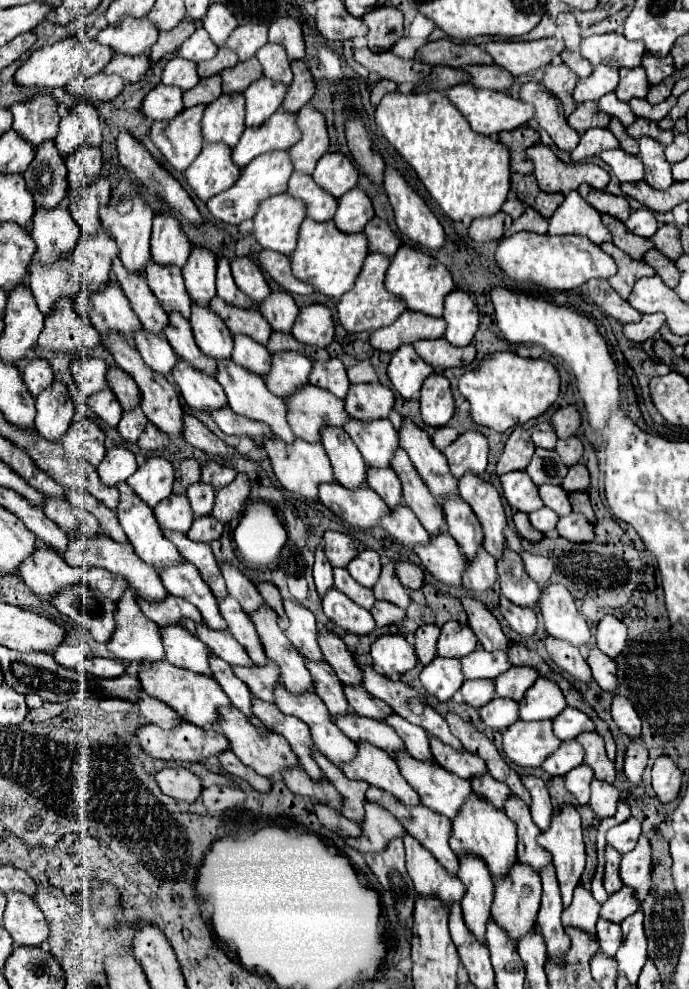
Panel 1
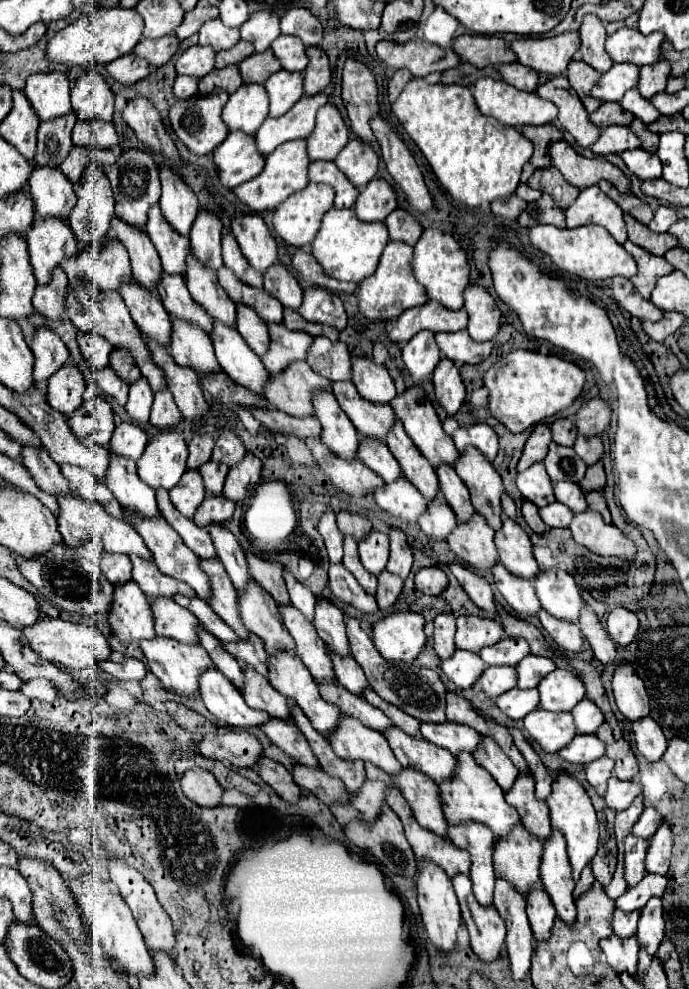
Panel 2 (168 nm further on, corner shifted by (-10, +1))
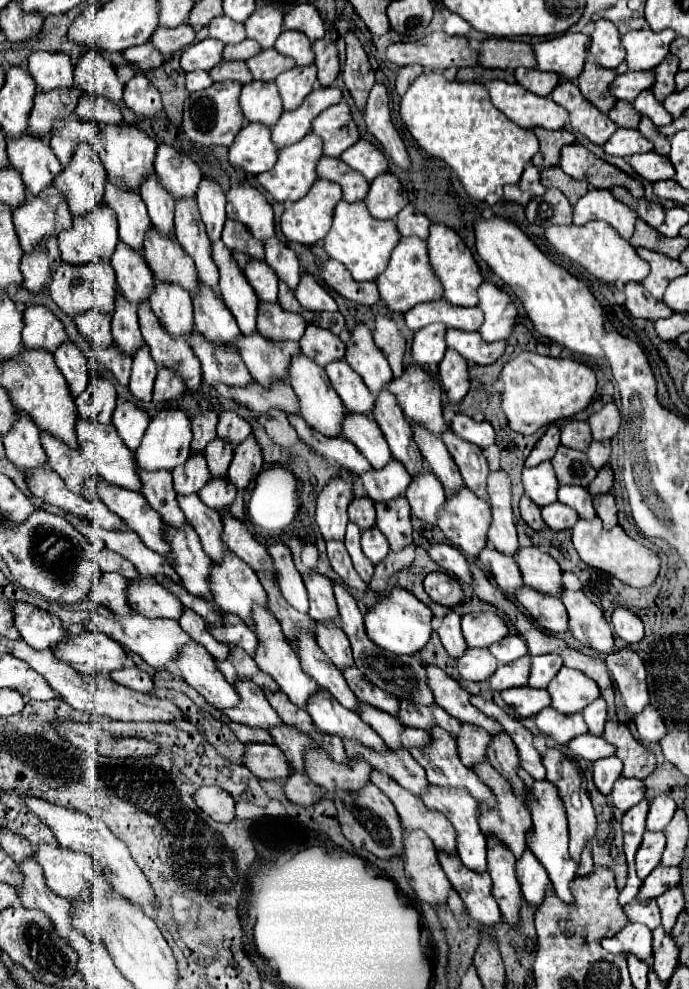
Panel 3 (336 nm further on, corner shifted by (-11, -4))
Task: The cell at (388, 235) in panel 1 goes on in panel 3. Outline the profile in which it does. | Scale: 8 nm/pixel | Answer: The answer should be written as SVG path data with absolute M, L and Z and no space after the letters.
M408 204L404 210L398 212L396 226L398 226L402 236L418 236L418 238L426 240L428 238L430 220L422 212L416 212L412 204Z

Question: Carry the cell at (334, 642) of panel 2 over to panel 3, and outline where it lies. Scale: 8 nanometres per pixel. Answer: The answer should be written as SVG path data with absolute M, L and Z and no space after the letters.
M306 574L302 578L304 578L304 586L308 590L308 600L310 600L308 616L316 622L338 620L338 606L334 600L330 578L322 574Z

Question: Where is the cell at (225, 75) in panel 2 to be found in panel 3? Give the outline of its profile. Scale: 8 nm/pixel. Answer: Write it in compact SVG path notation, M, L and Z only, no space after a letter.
M222 60L218 66L214 66L210 70L210 76L214 78L214 82L218 82L218 80L238 80L240 84L252 82L252 74L250 74L246 62L242 62L242 60L234 60L234 62Z

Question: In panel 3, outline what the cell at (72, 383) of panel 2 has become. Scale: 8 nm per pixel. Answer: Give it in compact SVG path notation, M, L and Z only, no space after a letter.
M66 340L56 348L54 358L56 358L56 366L70 384L72 396L80 396L80 392L84 392L84 388L88 386L88 364L80 348L74 342Z

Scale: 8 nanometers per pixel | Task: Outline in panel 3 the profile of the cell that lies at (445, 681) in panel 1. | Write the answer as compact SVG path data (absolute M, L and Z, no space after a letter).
M470 648L462 658L458 658L458 672L464 680L488 680L496 668L498 662L488 648Z

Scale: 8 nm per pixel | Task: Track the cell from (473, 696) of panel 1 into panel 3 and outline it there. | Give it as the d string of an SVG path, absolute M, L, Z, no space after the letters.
M530 654L512 662L512 664L498 666L498 670L492 674L492 678L488 682L492 684L494 690L502 692L502 690L508 690L508 688L526 686L528 674L530 674Z

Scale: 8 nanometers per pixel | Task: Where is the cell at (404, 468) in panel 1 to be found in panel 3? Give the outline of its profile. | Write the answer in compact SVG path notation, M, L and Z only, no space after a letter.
M382 388L376 396L372 414L388 440L392 456L408 468L410 476L420 474L424 470L424 458L416 448L416 442L412 438L412 426L404 418L404 412L398 406L396 396L392 396L386 388Z

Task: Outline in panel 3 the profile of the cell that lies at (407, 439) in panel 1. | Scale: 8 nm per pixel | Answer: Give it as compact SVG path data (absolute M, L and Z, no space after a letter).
M406 366L402 376L392 378L388 390L398 398L398 404L410 420L422 422L436 436L442 434L446 428L442 418L442 390L438 380L430 376L422 366Z

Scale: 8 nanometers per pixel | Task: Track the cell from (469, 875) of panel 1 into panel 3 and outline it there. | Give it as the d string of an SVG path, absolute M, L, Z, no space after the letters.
M428 784L426 790L422 792L422 800L424 804L428 804L428 808L436 808L444 816L448 816L450 824L456 830L456 850L460 860L470 870L484 872L486 870L486 838L478 826L478 808L476 808L478 802L470 796L470 792L466 788L436 788Z

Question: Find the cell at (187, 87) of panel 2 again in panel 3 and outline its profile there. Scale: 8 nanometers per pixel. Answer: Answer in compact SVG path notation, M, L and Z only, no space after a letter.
M194 70L194 72L188 72L186 74L186 88L190 92L198 92L198 90L204 90L212 84L214 80L210 78L210 74L206 70Z

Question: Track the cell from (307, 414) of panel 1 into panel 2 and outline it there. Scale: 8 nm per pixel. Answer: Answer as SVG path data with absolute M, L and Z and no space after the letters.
M303 361L293 363L291 371L283 371L279 379L271 379L267 385L267 399L283 413L293 417L311 417L315 415L313 397L319 389L331 391L331 381L311 371Z

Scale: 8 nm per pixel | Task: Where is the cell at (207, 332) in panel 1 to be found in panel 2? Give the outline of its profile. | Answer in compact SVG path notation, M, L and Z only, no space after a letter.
M191 255L191 267L187 269L187 287L195 303L199 303L209 317L215 321L221 321L223 325L237 329L237 309L231 299L227 299L227 293L219 283L215 283L215 271L209 267L203 267L193 255Z

